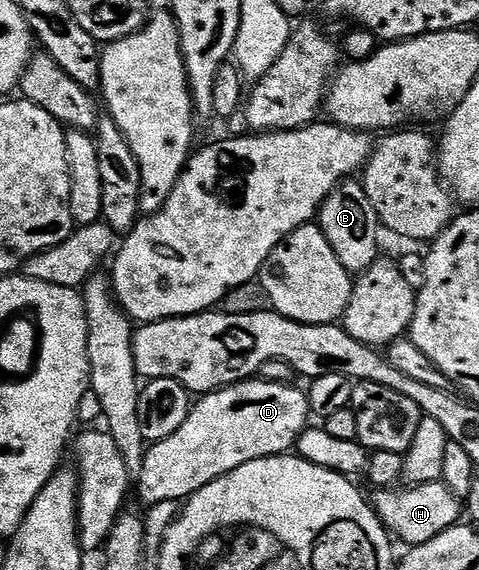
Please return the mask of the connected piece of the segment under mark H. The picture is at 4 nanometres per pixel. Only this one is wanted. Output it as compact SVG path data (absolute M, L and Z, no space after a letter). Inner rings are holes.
M432 480L430 484L405 486L402 489L402 492L397 492L398 490L374 491L371 503L382 524L398 541L401 539L405 546L431 542L435 534L447 530L452 524L462 519L462 497L451 494L451 490L447 490L447 486L440 480Z

